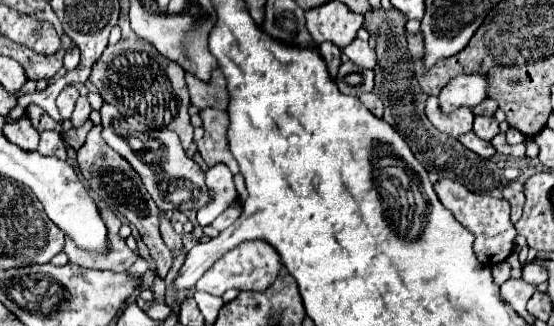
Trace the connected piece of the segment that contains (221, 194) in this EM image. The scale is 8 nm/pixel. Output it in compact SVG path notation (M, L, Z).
M219 164L219 166L213 166L207 170L205 186L207 186L209 202L197 212L199 226L209 226L237 198L233 174L229 172L229 168L225 164Z

